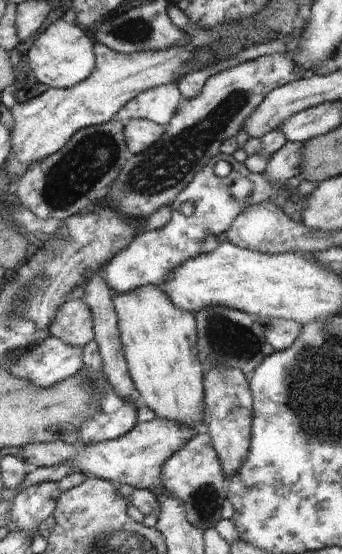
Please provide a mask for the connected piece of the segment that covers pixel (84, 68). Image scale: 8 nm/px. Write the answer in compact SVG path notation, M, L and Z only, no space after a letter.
M58 19L40 33L28 51L28 62L38 82L49 88L67 89L86 80L95 65L95 42L80 24Z

